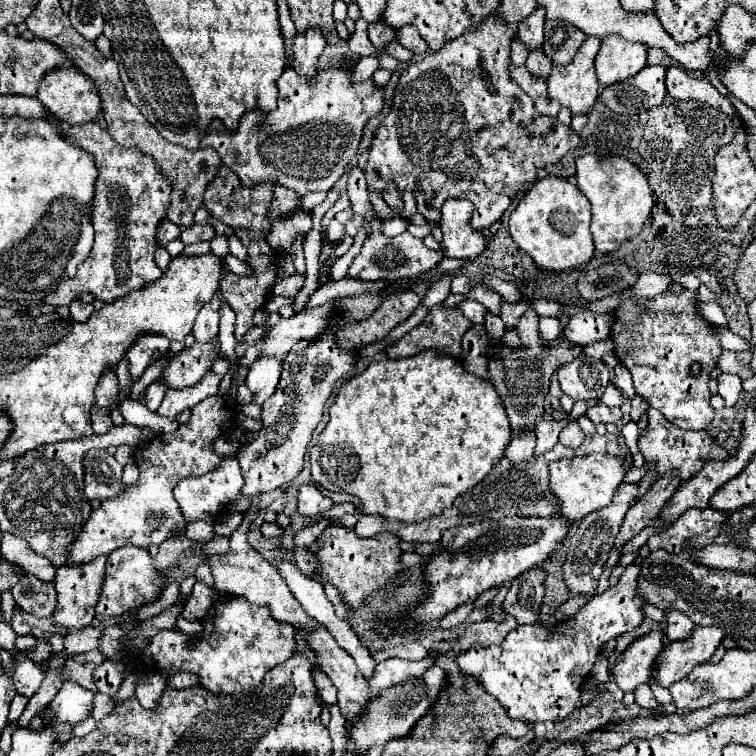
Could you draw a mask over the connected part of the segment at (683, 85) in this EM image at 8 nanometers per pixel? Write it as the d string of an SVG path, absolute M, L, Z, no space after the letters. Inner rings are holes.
M670 67L666 71L666 91L682 101L698 101L708 107L718 109L726 117L734 119L736 117L736 107L726 95L720 95L720 91L706 79L706 77L696 77L682 67Z

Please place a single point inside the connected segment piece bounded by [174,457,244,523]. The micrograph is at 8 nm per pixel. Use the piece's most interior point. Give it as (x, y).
(204, 498)

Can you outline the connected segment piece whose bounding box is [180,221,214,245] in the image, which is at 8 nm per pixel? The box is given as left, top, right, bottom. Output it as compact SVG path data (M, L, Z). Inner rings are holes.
M210 221L203 223L194 222L192 227L188 227L188 229L182 229L182 235L180 235L180 239L182 239L186 245L204 242L201 240L203 231L214 231L214 227L212 227L212 223L210 223Z

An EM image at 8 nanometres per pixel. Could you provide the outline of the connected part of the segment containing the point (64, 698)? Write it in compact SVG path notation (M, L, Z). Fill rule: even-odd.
M64 683L60 693L52 701L52 709L56 709L56 717L60 717L60 721L56 721L56 725L52 727L60 731L68 731L68 727L64 725L66 719L82 721L84 717L88 717L92 709L92 699L94 693L86 691L78 683Z

